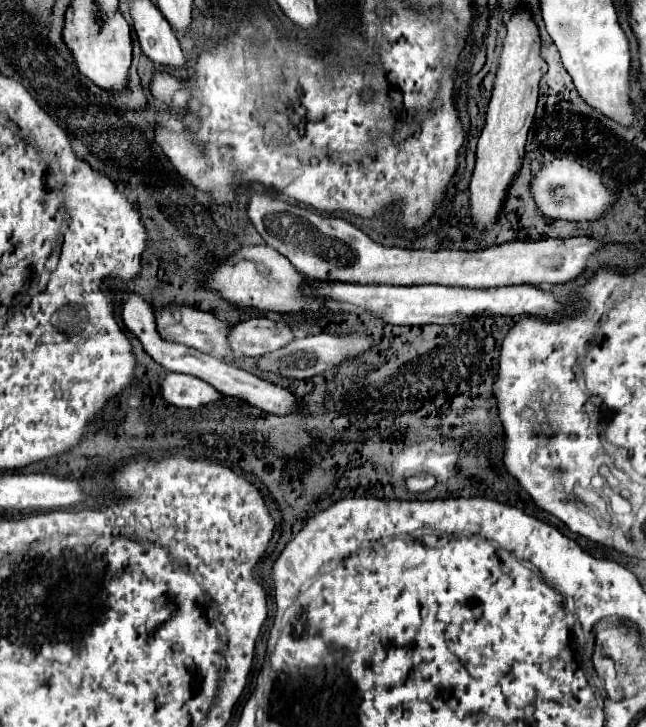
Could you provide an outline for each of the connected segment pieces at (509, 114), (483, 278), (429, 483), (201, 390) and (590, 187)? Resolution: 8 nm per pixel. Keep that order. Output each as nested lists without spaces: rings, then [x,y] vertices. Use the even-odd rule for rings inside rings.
[[[516,9],[506,21],[506,37],[500,55],[500,67],[488,105],[486,125],[478,139],[476,169],[470,181],[470,213],[474,227],[490,227],[500,213],[508,187],[520,171],[524,143],[534,119],[538,101],[538,81],[546,73],[546,61],[540,57],[540,33],[530,9]]]
[[[252,193],[248,215],[262,235],[266,245],[274,247],[280,255],[288,257],[290,263],[302,273],[316,281],[340,281],[340,283],[384,283],[384,285],[456,285],[456,287],[506,287],[506,285],[540,285],[540,283],[566,283],[576,279],[584,267],[586,259],[600,249],[600,243],[590,237],[572,237],[572,239],[542,239],[542,241],[508,241],[502,245],[494,245],[478,251],[456,251],[456,249],[402,249],[402,247],[386,247],[382,243],[372,241],[364,231],[356,229],[352,223],[340,217],[324,217],[308,209],[300,209],[296,205],[288,205],[278,201],[266,193]]]
[[[410,477],[410,481],[406,481],[406,487],[410,491],[426,491],[430,487],[434,487],[434,477]]]
[[[168,373],[162,379],[162,395],[168,403],[186,409],[196,409],[224,397],[206,381],[182,373]]]
[[[556,159],[546,163],[532,181],[532,197],[542,215],[568,221],[596,221],[610,207],[610,191],[598,181],[598,175],[590,169],[582,169],[570,159]]]

